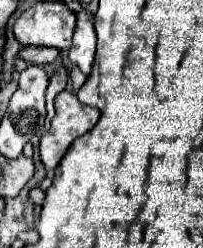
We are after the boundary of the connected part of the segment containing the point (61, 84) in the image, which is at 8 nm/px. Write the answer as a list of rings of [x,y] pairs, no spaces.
[[[61,67],[61,69],[51,77],[49,87],[47,87],[45,93],[45,105],[47,110],[45,121],[51,121],[55,116],[55,95],[57,95],[59,91],[63,91],[63,89],[65,89],[65,85],[67,85],[67,69],[65,69],[65,67]]]

